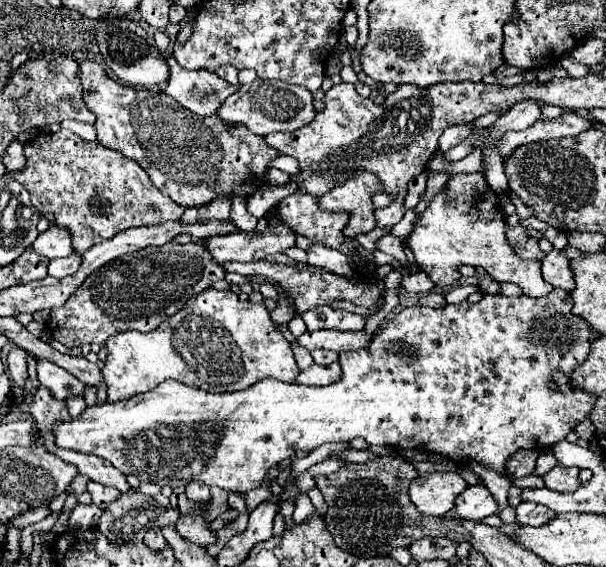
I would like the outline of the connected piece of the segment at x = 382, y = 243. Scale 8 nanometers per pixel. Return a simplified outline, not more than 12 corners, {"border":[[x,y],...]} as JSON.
{"border":[[391,233],[377,241],[377,249],[395,257],[400,264],[407,263],[399,239]]}

